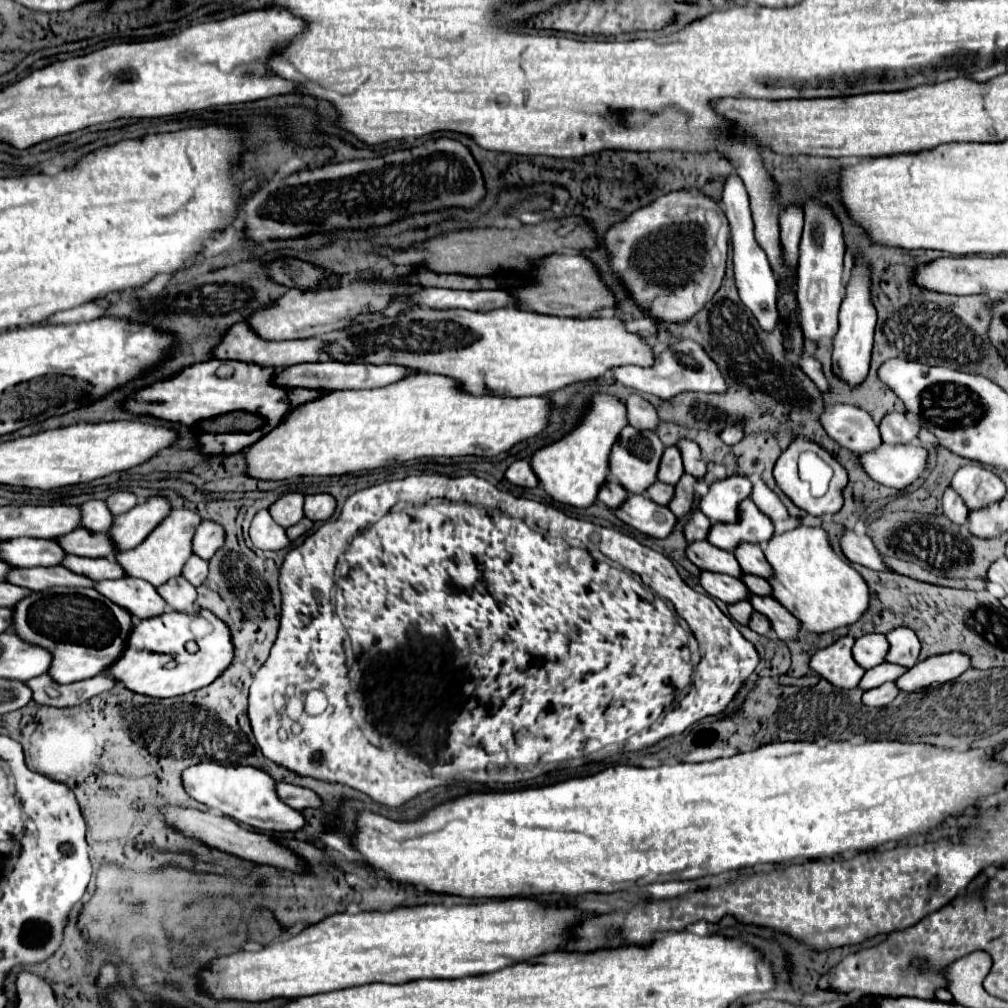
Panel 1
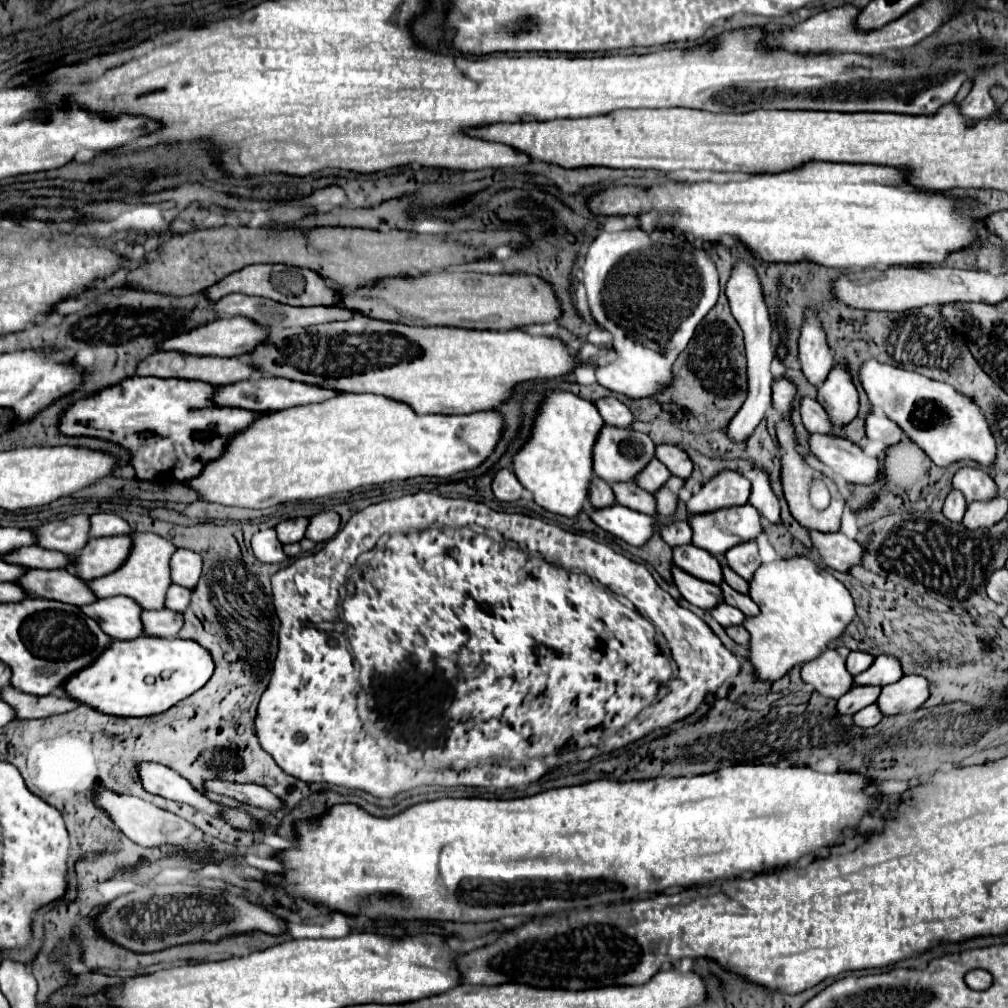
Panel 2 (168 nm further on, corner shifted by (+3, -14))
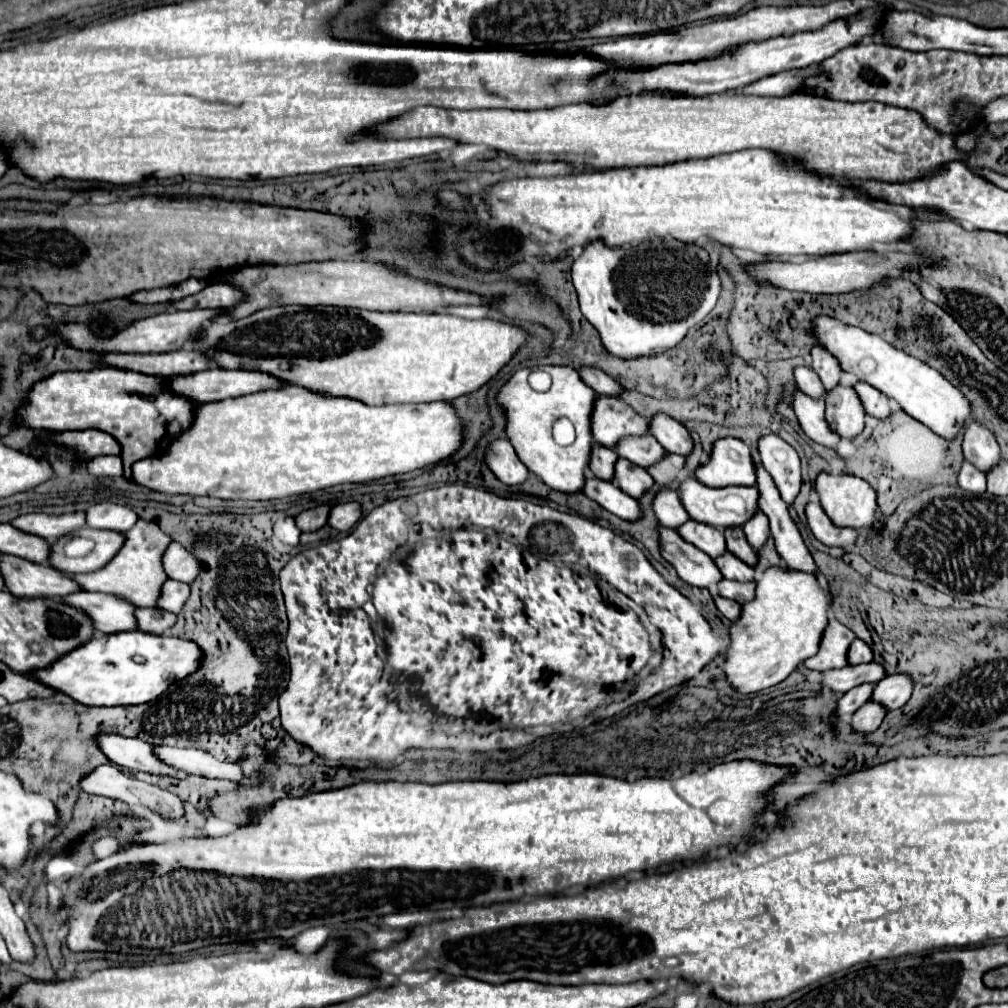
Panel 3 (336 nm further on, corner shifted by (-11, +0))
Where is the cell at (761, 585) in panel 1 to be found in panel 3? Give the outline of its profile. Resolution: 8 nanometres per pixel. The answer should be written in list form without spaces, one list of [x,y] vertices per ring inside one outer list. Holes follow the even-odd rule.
[[[741,526],[725,528],[725,542],[727,542],[727,550],[731,550],[737,558],[743,558],[743,562],[747,562],[749,566],[757,564],[757,554],[749,546],[749,542],[747,542],[745,532],[743,532]]]

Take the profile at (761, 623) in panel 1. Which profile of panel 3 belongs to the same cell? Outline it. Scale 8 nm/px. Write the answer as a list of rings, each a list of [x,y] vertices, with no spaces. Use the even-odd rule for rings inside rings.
[[[713,594],[713,602],[715,602],[717,610],[719,610],[725,618],[729,618],[731,622],[735,622],[735,618],[739,618],[741,606],[739,606],[735,600],[727,600],[727,598],[719,596],[719,594]]]

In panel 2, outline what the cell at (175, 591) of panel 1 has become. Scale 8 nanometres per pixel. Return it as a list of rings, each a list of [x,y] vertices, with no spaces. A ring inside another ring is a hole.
[[[169,608],[161,610],[145,610],[141,614],[141,620],[145,624],[145,632],[149,636],[165,636],[175,638],[183,626],[183,614],[173,612]]]

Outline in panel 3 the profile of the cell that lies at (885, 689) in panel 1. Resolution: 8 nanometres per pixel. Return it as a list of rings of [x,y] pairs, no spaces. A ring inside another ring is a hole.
[[[865,702],[865,704],[853,714],[853,718],[851,718],[851,728],[853,728],[853,732],[857,730],[857,734],[863,734],[863,736],[865,736],[865,734],[875,732],[875,730],[881,726],[883,718],[885,718],[885,710],[883,710],[883,708],[875,706],[875,702]]]

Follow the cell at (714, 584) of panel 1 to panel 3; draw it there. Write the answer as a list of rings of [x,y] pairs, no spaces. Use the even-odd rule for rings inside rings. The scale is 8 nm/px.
[[[659,526],[659,550],[661,556],[675,568],[679,578],[691,586],[709,588],[723,578],[715,562],[705,552],[685,542],[677,530]]]

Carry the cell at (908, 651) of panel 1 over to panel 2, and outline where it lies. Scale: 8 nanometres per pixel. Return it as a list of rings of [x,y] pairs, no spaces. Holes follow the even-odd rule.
[[[881,654],[875,658],[875,662],[871,664],[869,670],[861,672],[861,676],[855,678],[855,686],[859,684],[873,684],[873,686],[887,686],[887,684],[893,684],[897,680],[901,680],[903,676],[903,668],[901,668],[901,662],[895,658],[895,656],[887,656],[887,654]]]

